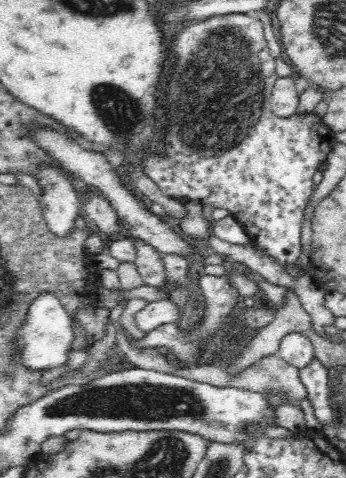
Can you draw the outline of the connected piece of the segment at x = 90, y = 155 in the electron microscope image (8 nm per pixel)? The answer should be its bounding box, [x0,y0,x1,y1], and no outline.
[34,129,194,258]

